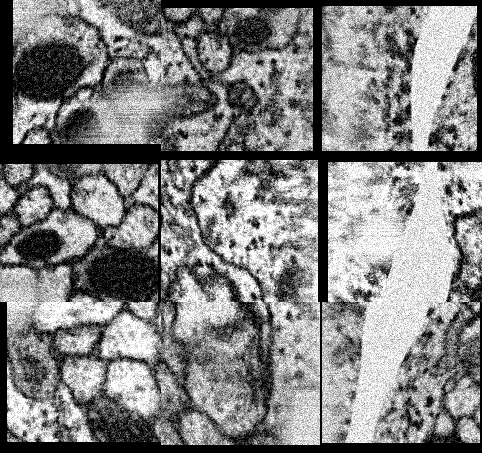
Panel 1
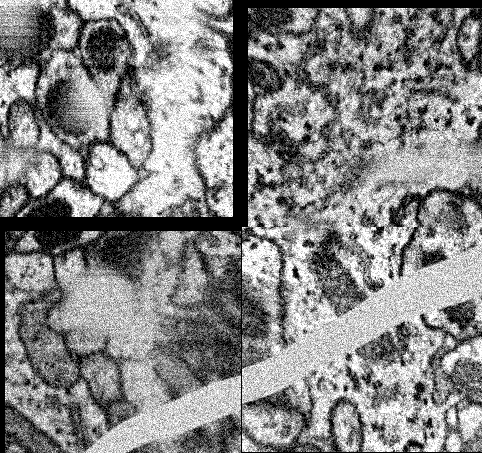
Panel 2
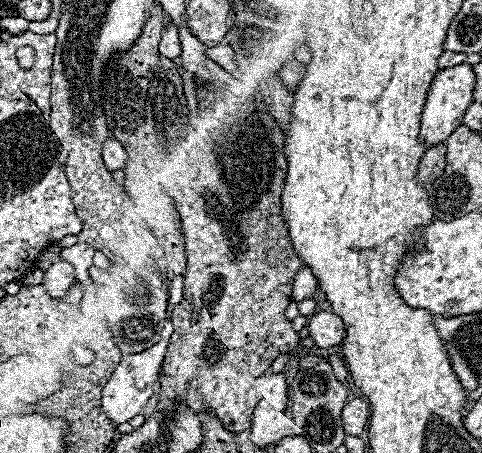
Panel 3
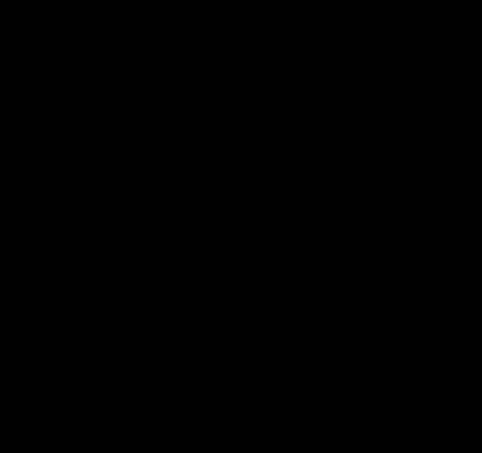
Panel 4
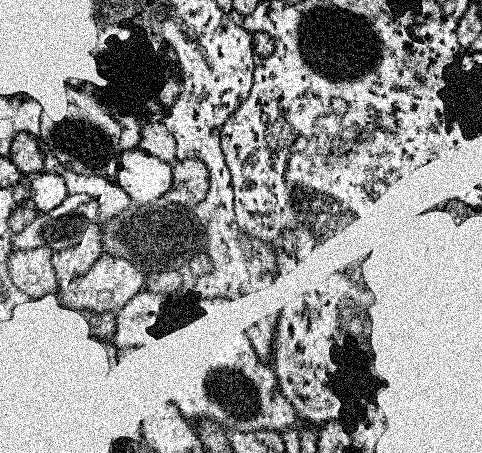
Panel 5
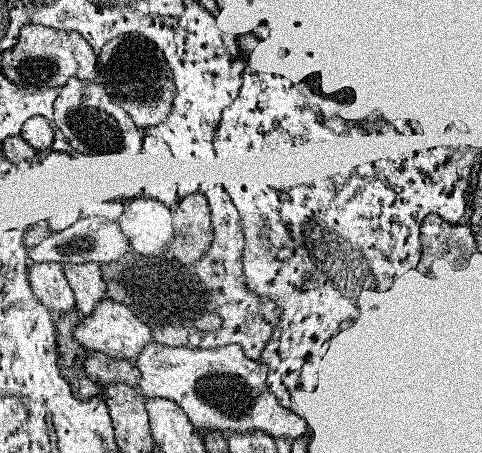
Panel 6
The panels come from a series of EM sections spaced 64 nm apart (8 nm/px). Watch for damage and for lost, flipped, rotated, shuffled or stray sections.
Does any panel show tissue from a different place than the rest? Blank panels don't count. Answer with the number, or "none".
3

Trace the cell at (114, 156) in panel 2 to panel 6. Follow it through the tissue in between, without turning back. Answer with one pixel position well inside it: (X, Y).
(149, 230)

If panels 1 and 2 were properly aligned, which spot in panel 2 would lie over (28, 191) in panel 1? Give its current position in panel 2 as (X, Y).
(37, 153)

